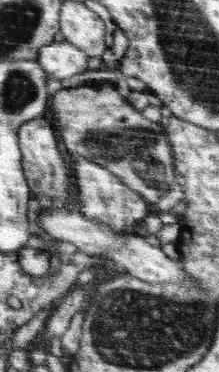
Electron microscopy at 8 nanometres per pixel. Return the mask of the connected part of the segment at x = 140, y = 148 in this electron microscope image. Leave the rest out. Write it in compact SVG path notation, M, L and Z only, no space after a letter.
M107 80L83 84L76 88L62 88L51 96L56 113L56 125L68 157L84 157L101 164L118 175L122 183L134 191L142 192L150 202L158 201L174 181L173 146L164 139L164 129L146 119L138 109L128 105L126 99Z

